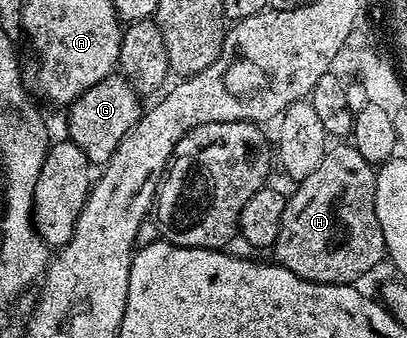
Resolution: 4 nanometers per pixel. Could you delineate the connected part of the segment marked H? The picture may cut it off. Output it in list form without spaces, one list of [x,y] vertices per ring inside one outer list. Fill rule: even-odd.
[[[336,143],[327,148],[317,170],[320,177],[326,175],[328,179],[338,179],[342,187],[338,185],[326,187],[326,191],[312,191],[310,175],[295,186],[296,191],[286,200],[279,243],[272,249],[273,260],[312,282],[355,284],[387,254],[375,209],[377,172],[350,143]]]

